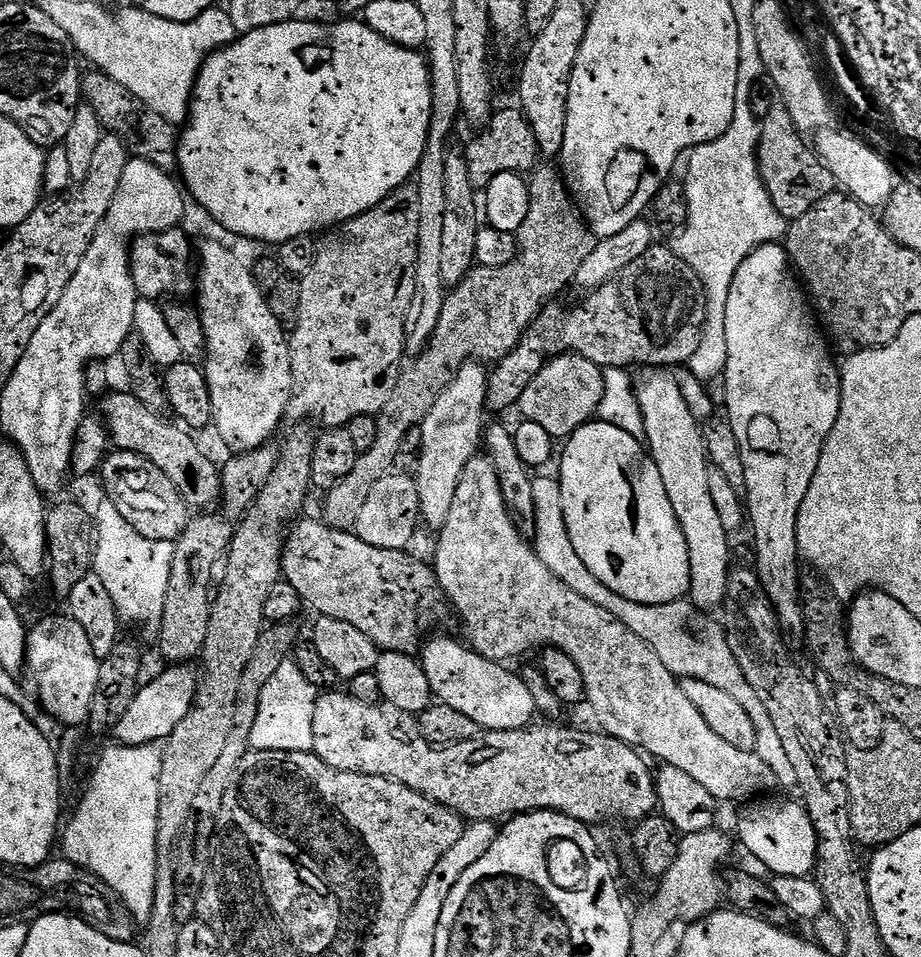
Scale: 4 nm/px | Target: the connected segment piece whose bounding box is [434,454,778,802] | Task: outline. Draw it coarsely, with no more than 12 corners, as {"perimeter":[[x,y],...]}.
{"perimeter":[[487,455],[434,567],[487,660],[554,647],[607,735],[718,802],[775,793],[634,630],[520,533]]}

